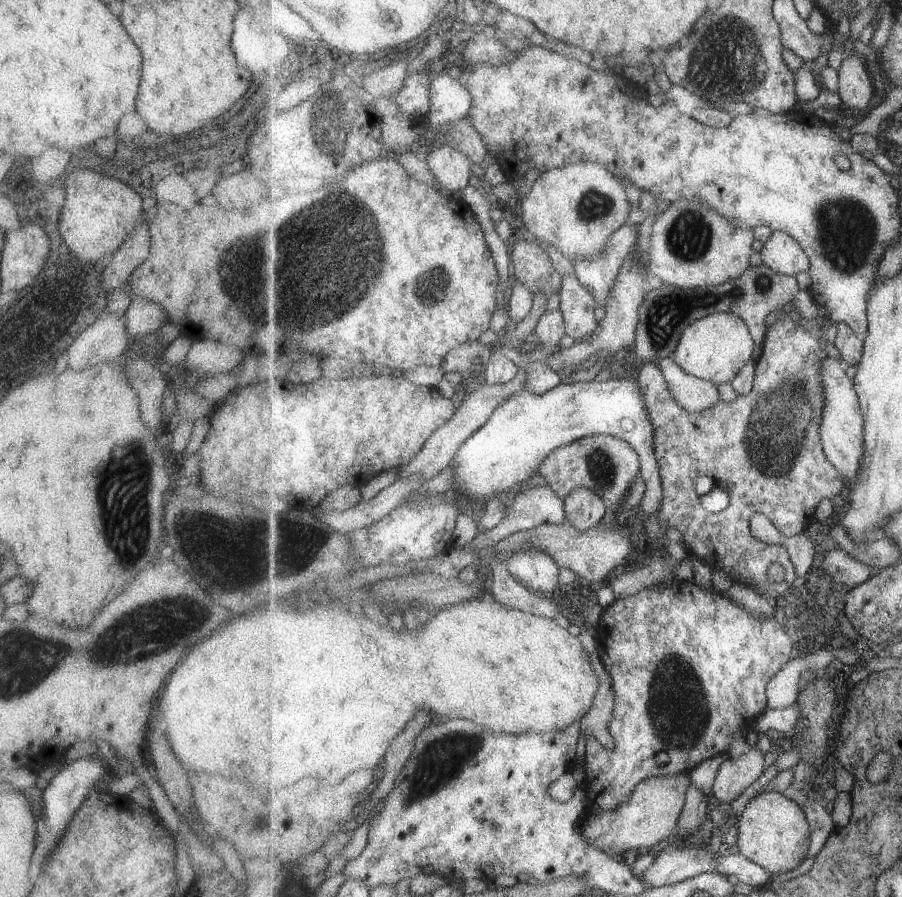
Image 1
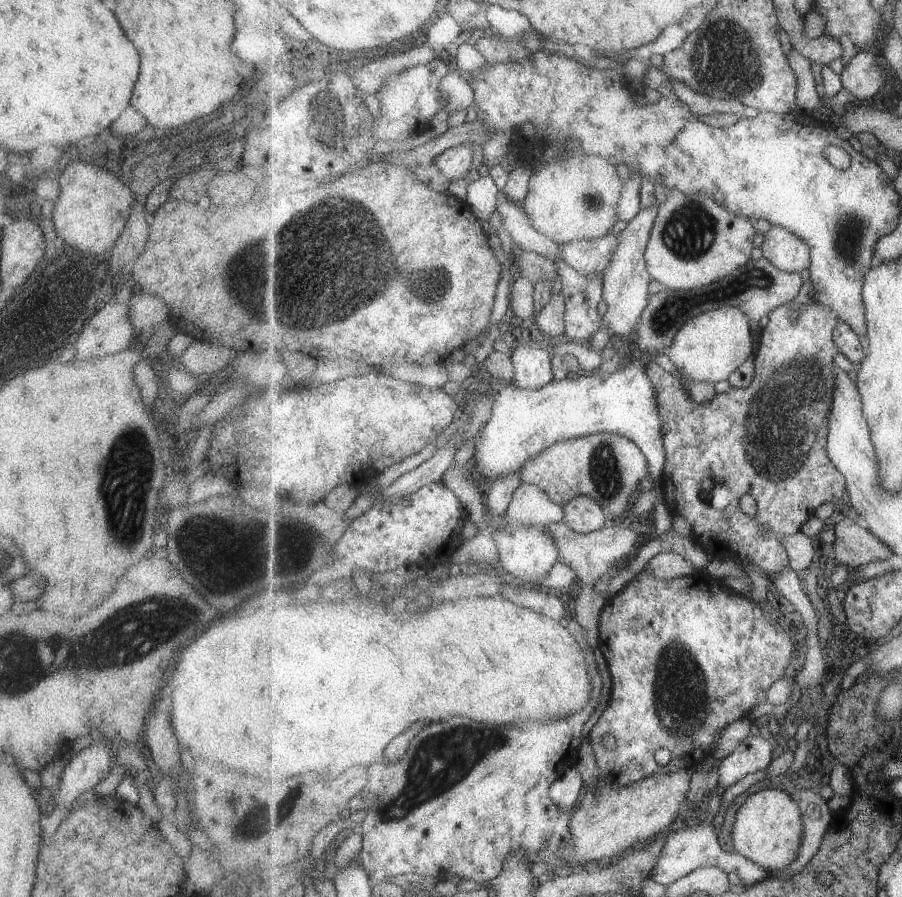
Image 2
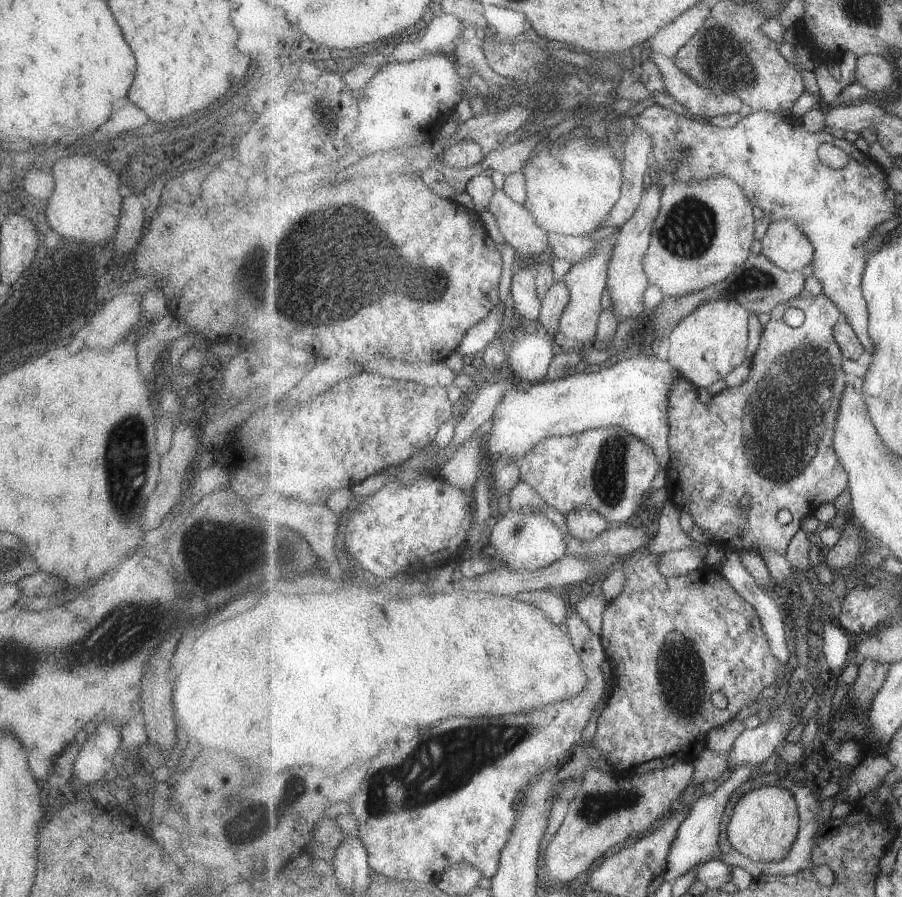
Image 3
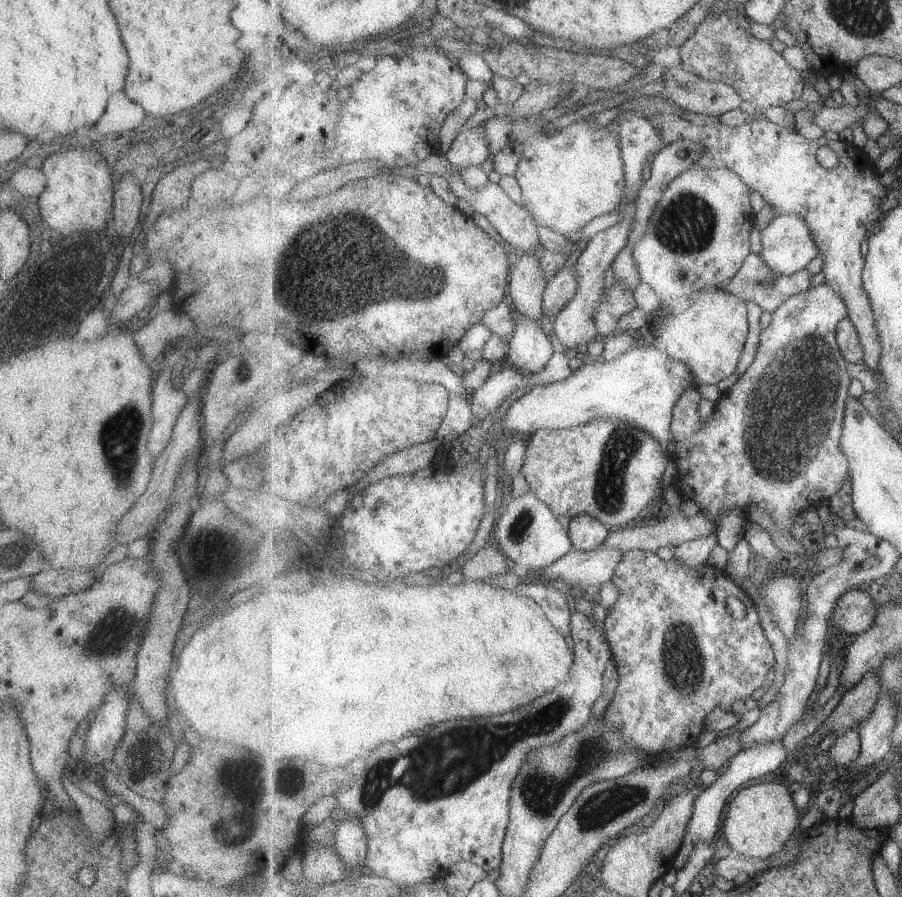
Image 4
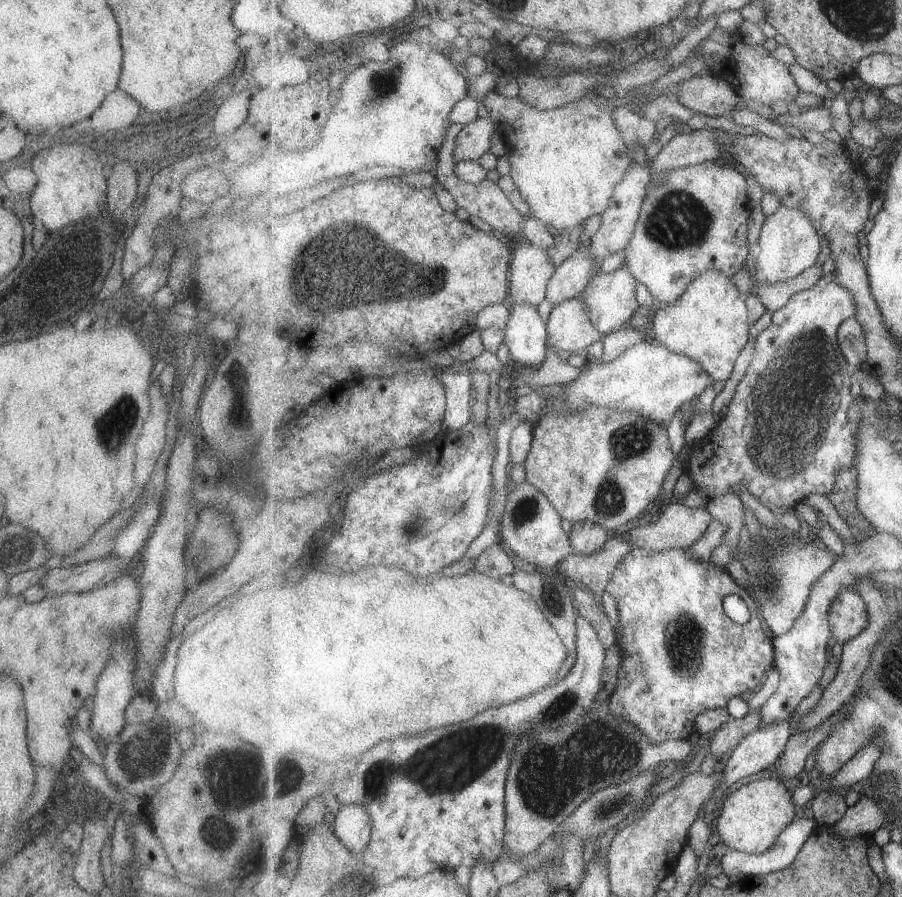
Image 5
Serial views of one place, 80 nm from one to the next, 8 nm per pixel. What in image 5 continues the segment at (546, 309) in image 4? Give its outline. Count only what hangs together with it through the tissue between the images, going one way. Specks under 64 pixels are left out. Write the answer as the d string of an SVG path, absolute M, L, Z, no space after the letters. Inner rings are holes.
M587 247L575 252L558 266L548 284L546 299L555 307L581 295L593 278L595 257Z

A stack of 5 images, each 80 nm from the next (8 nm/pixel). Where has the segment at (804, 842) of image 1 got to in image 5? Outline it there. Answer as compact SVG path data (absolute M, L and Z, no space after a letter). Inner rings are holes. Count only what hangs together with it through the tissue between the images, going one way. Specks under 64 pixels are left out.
M778 779L751 781L730 792L720 805L717 826L722 844L729 850L743 851L754 855L769 851L778 842L779 835L794 822L797 808L793 804L793 795L789 788Z

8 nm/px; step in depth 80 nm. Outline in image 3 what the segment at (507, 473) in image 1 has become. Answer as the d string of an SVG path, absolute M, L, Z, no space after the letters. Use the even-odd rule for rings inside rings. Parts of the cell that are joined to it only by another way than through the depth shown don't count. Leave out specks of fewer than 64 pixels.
M652 349L650 358L618 361L611 367L605 367L599 372L587 374L580 369L574 375L551 381L535 383L528 390L519 390L516 386L508 390L503 400L494 410L492 431L485 449L487 468L496 462L506 465L511 461L520 463L522 458L533 451L543 439L561 435L581 434L585 431L600 429L605 426L621 427L632 432L651 447L657 457L660 468L667 470L671 462L669 444L669 399L672 384L684 375L671 363L662 349Z

